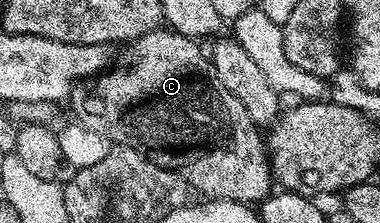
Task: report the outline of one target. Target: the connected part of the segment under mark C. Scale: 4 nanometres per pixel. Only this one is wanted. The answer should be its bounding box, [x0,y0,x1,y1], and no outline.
[68,29,275,205]

